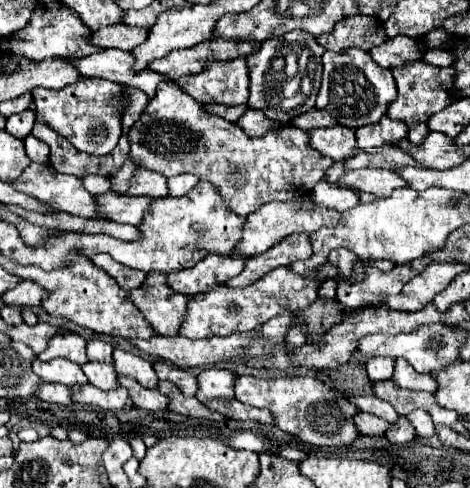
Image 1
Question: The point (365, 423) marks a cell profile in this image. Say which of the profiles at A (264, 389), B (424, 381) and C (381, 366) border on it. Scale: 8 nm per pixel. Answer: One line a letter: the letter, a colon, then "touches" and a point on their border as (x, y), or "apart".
A: touches (355, 424)
B: apart
C: apart

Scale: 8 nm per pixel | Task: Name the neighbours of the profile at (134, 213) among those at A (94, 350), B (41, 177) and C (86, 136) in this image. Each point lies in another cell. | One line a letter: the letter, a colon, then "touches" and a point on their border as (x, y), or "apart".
A: apart
B: touches (97, 206)
C: apart

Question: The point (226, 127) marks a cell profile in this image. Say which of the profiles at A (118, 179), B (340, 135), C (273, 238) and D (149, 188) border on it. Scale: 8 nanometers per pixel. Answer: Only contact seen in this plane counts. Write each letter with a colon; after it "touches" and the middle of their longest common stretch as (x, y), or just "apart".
A: touches (135, 161)
B: touches (315, 149)
C: touches (274, 201)
D: touches (154, 171)

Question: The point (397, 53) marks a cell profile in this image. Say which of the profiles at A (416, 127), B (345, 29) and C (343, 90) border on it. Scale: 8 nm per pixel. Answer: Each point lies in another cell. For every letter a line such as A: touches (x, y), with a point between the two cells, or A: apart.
A: touches (406, 63)
B: touches (378, 45)
C: touches (376, 63)

